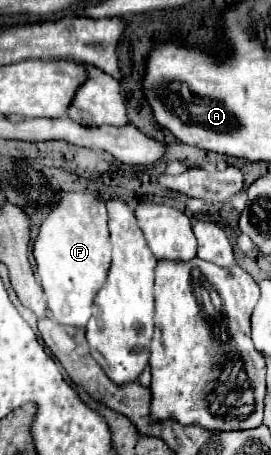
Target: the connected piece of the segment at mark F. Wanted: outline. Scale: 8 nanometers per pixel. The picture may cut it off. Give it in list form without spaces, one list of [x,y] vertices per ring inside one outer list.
[[[65,193],[41,225],[33,255],[53,319],[61,325],[85,329],[93,313],[93,297],[109,275],[111,243],[103,203],[97,203],[97,199],[87,193]]]

